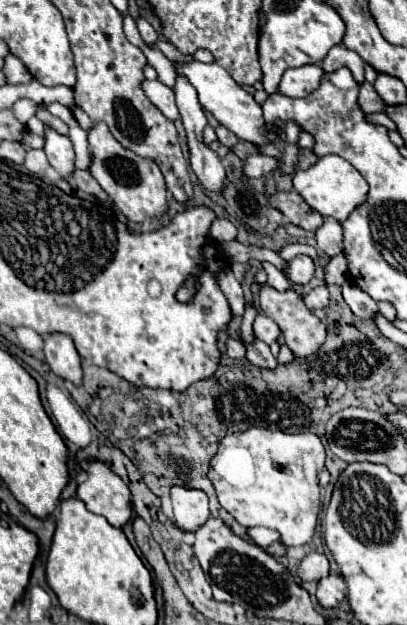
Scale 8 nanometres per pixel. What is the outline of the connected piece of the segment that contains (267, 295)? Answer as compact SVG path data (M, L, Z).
M267 282L261 284L261 286L259 286L259 306L261 306L263 314L269 316L269 318L281 328L283 338L285 338L285 344L293 350L295 356L305 358L305 356L315 354L317 348L319 348L319 346L323 344L323 340L327 338L327 330L325 330L325 326L321 324L321 320L315 318L315 316L309 312L309 308L299 300L299 294L297 294L293 288L285 290L285 292L279 292L279 290L275 290L273 286L269 286Z

